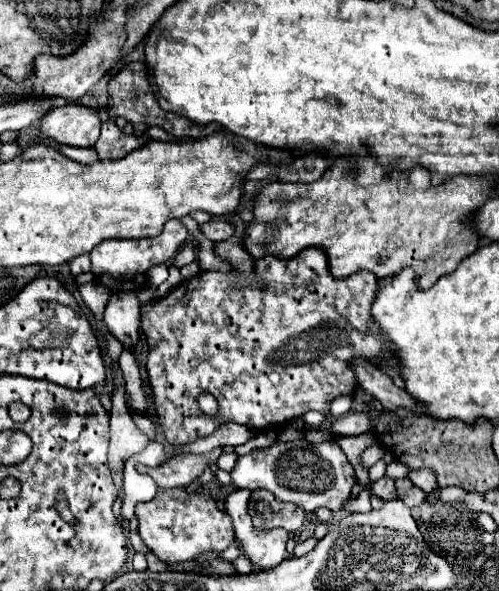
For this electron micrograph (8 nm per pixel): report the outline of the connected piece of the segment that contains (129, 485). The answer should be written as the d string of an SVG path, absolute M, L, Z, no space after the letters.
M129 459L125 463L125 481L123 481L123 507L121 507L121 515L125 519L131 519L133 509L137 503L145 503L151 501L153 495L157 491L155 481L149 475L143 475L135 469L135 461Z

